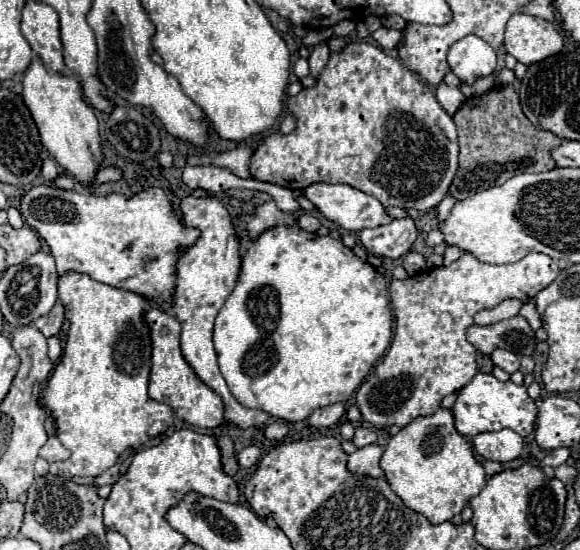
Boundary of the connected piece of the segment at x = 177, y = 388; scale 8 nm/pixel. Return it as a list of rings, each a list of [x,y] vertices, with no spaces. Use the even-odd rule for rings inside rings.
[[[158,308],[146,312],[146,322],[150,324],[152,330],[152,374],[150,374],[150,388],[148,388],[150,398],[168,404],[174,410],[174,414],[190,426],[206,428],[206,430],[214,430],[222,426],[226,422],[222,398],[196,376],[196,372],[182,356],[180,322]]]

